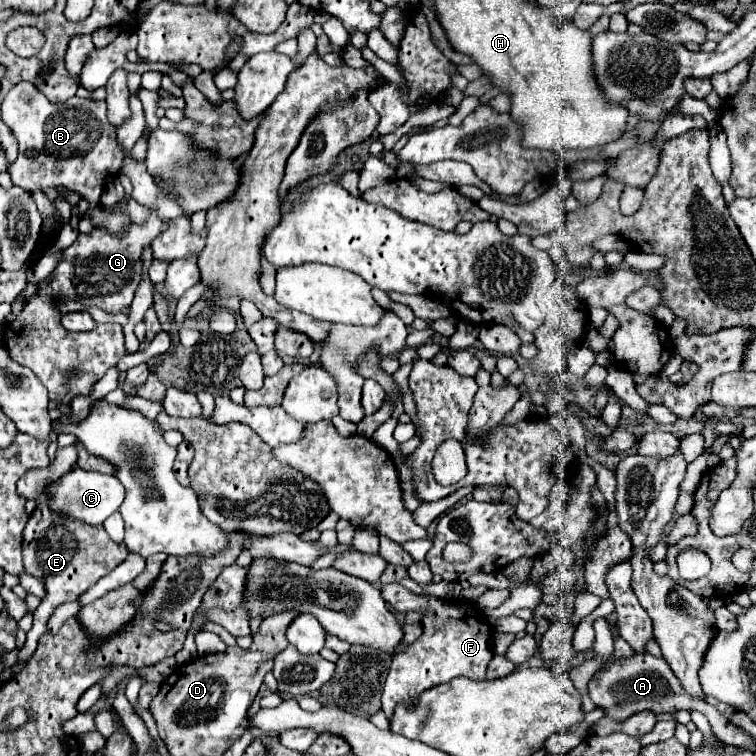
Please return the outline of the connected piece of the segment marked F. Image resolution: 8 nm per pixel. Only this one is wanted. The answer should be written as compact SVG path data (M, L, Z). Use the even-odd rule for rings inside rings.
M397 583L381 587L381 593L383 593L383 599L395 611L423 613L423 619L421 619L423 635L409 645L407 653L393 657L393 663L385 681L383 697L381 697L383 713L387 719L393 717L393 711L399 703L403 703L405 707L411 707L423 691L437 687L441 683L447 683L455 677L467 677L473 681L485 679L487 663L493 657L491 627L479 609L475 609L471 603L465 603L465 601L445 601L437 597L415 595Z

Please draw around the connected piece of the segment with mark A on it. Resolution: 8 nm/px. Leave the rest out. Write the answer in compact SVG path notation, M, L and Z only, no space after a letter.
M635 653L627 659L613 659L589 681L587 685L589 697L597 707L605 711L607 717L615 721L625 721L627 717L641 711L651 711L657 715L657 713L675 713L679 709L695 709L695 705L699 707L701 701L683 695L681 683L667 667L669 667L667 661L653 657L649 653Z

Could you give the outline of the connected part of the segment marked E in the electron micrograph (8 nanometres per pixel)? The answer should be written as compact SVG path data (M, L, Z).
M43 499L37 509L31 513L25 537L23 537L23 563L25 571L33 577L45 581L47 595L41 605L33 611L33 625L26 633L25 647L19 651L17 661L29 661L37 649L39 637L47 631L47 621L55 607L77 601L91 585L95 585L101 577L111 573L119 563L127 559L125 545L117 545L109 539L109 535L101 527L91 527L71 515L55 513L49 507L49 501Z

